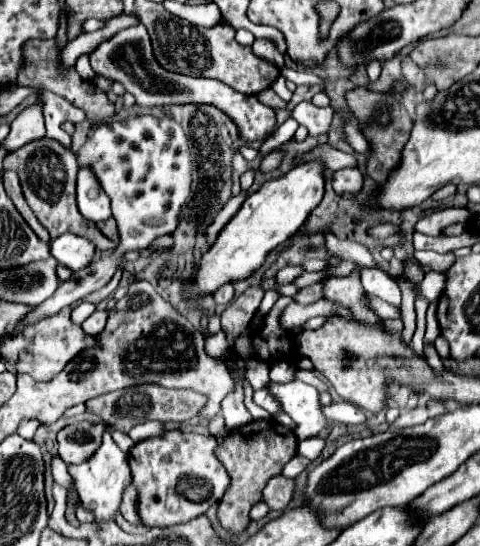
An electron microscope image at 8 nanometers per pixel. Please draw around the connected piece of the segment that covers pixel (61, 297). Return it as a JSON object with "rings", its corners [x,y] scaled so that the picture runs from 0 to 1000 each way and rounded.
{"rings":[[[288,209],[288,212],[267,212],[267,216],[229,216],[229,220],[213,223],[213,227],[204,227],[192,238],[192,245],[179,249],[179,260],[163,275],[158,289],[163,289],[167,308],[196,311],[196,322],[204,322],[204,333],[213,337],[213,348],[221,352],[221,359],[229,359],[233,399],[246,410],[250,443],[246,443],[246,451],[238,454],[238,462],[229,469],[217,469],[217,473],[183,484],[179,491],[154,498],[146,513],[129,516],[108,546],[79,557],[71,564],[71,571],[63,571],[54,579],[58,590],[75,590],[75,586],[83,586],[92,579],[104,579],[104,575],[129,568],[133,560],[150,560],[163,549],[171,549],[175,542],[183,542],[188,535],[208,531],[217,520],[225,520],[229,509],[238,505],[238,498],[246,495],[250,476],[258,473],[258,465],[267,465],[275,458],[292,462],[292,458],[308,454],[325,436],[363,429],[363,421],[371,414],[371,399],[379,392],[379,381],[388,377],[388,366],[396,366],[404,293],[400,293],[396,275],[392,275],[392,249],[388,249],[383,234],[354,212],[329,216],[329,212],[317,212],[317,209]]]}

